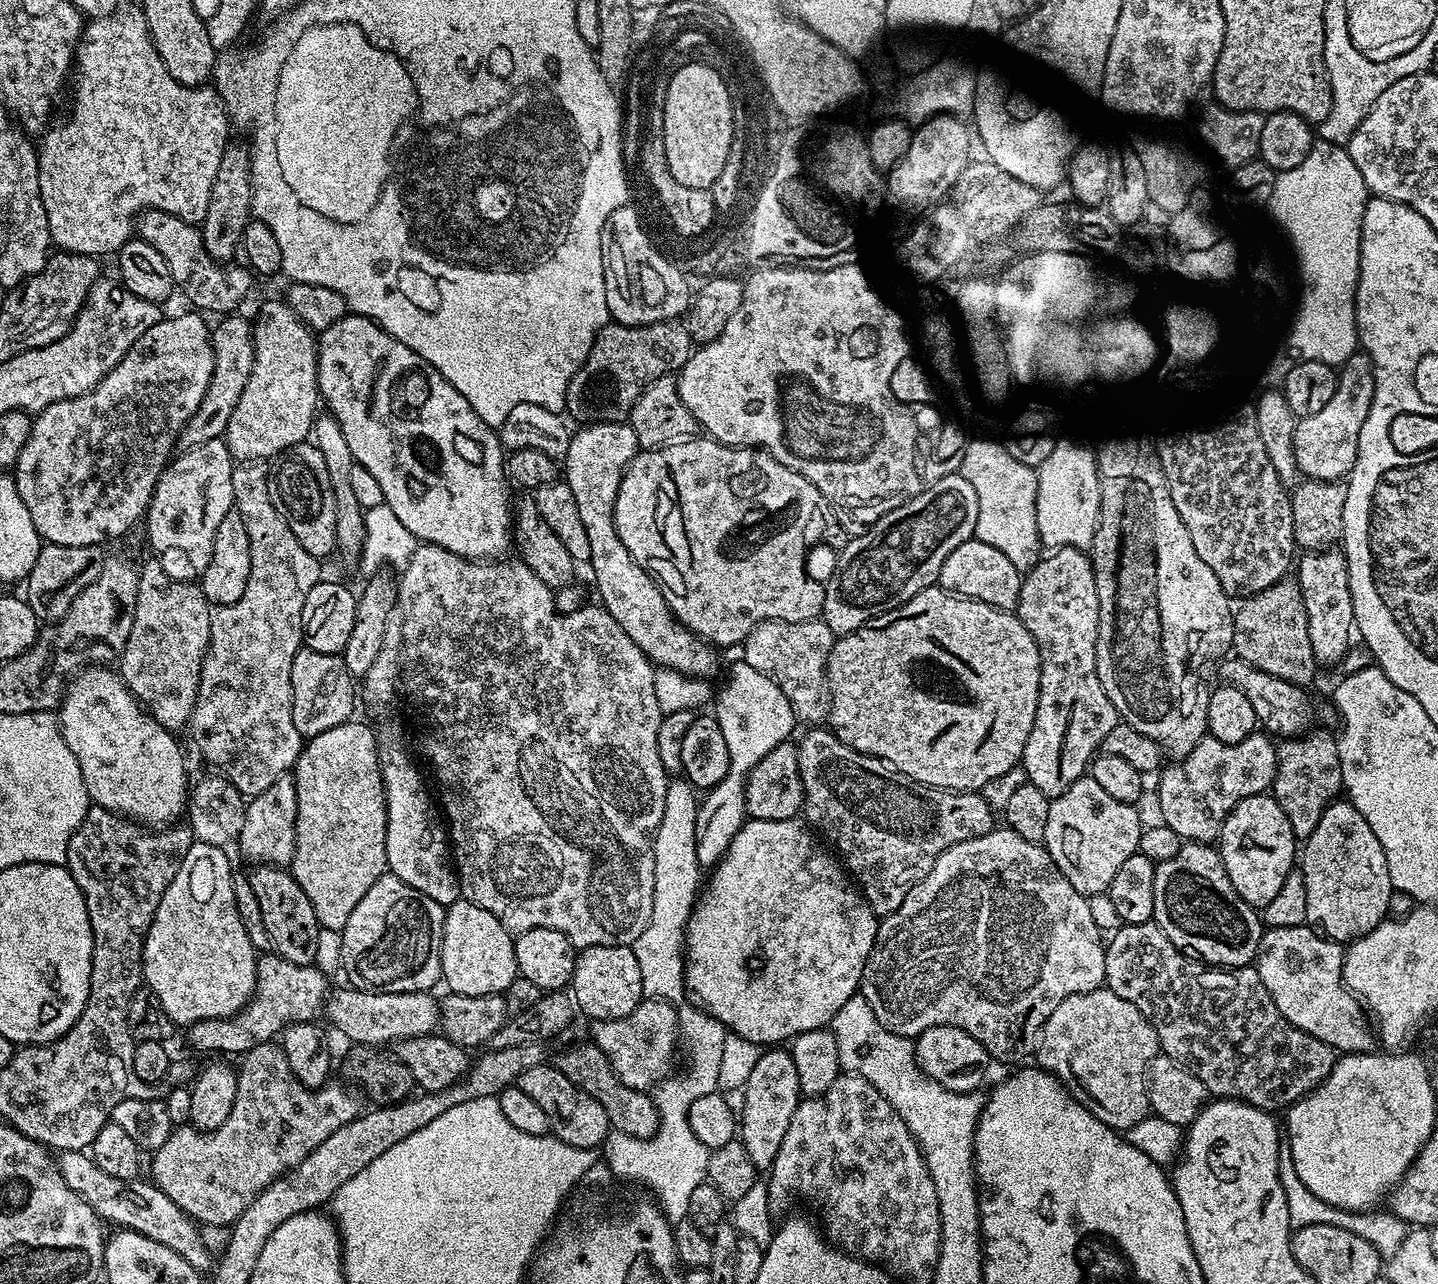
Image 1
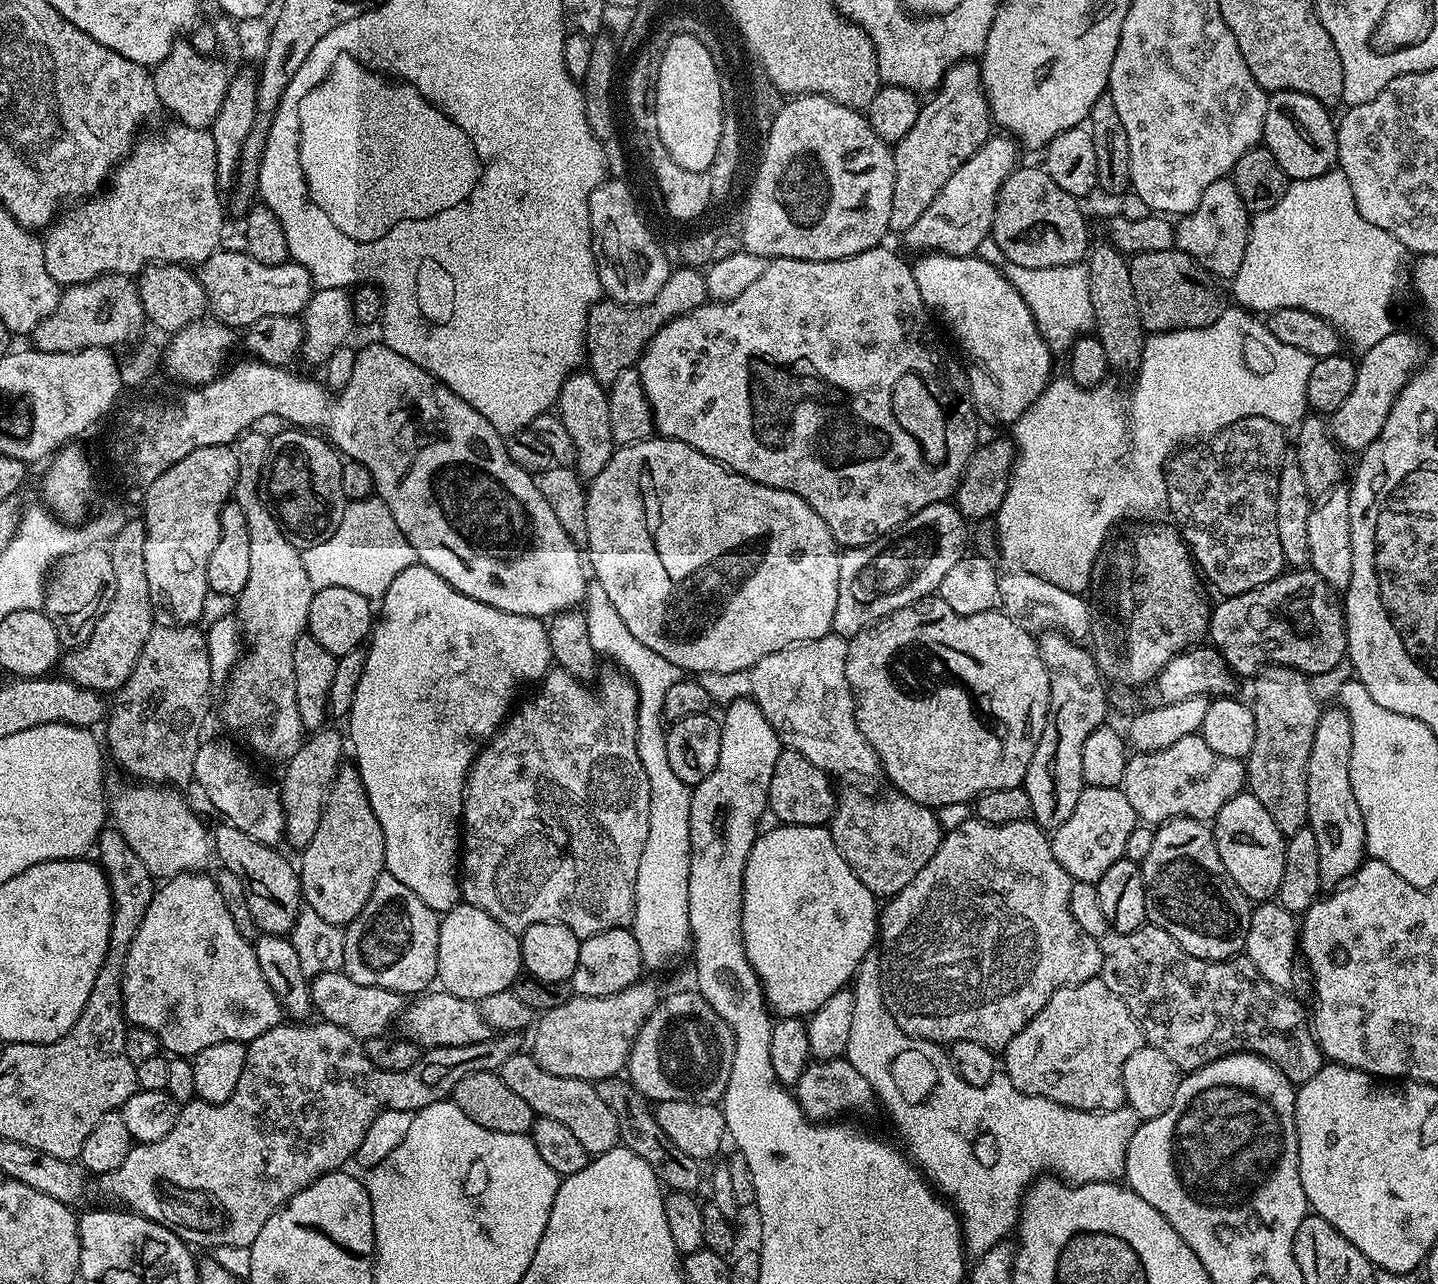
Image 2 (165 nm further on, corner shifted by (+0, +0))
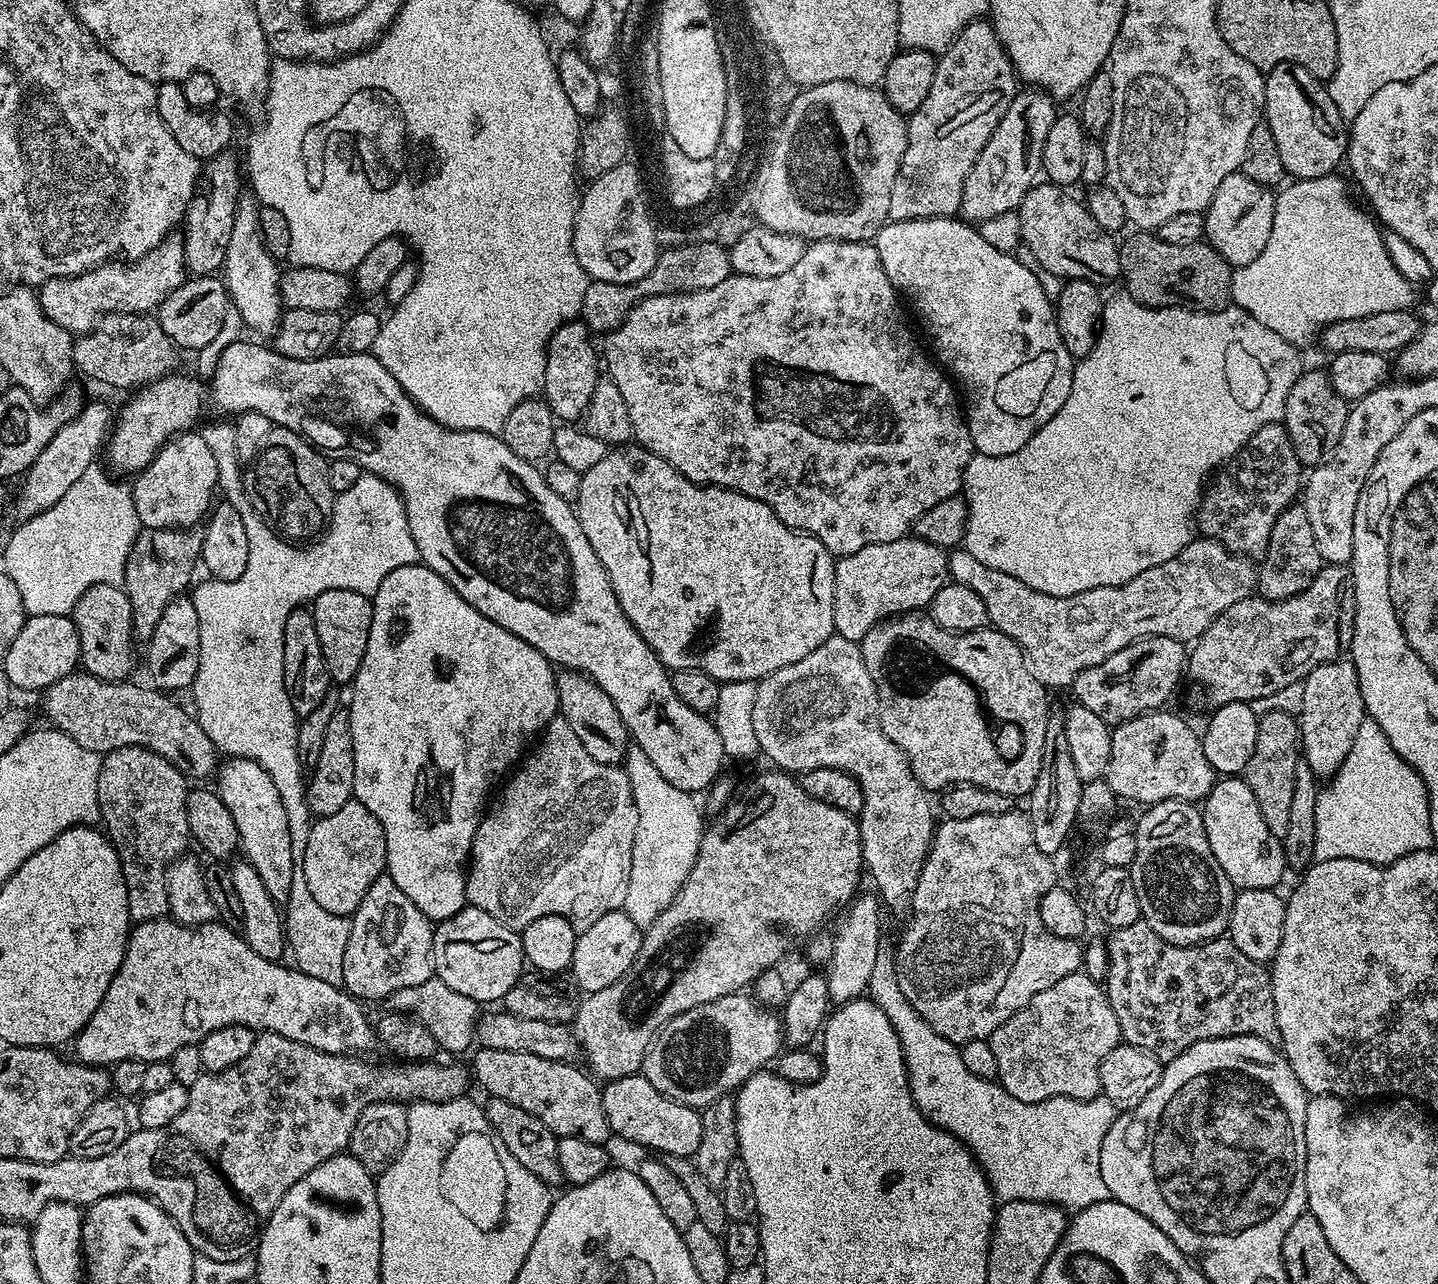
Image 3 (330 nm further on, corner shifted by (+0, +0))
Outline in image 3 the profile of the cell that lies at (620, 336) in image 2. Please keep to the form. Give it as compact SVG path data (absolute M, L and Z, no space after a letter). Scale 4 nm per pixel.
M699 245L697 248L669 252L666 256L658 257L654 270L650 270L650 274L646 274L646 278L642 278L638 282L619 284L618 282L592 280L586 286L586 298L582 298L579 319L583 320L593 333L607 334L623 322L626 314L634 305L646 298L675 292L710 290L710 286L718 286L718 282L726 282L726 278L730 275L733 275L730 258L725 258L719 248L712 248L711 245Z

